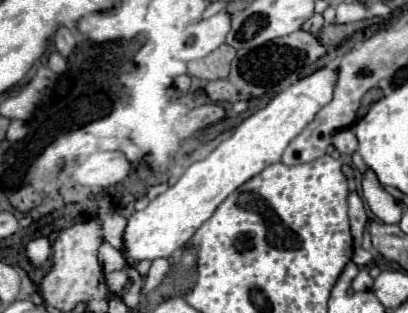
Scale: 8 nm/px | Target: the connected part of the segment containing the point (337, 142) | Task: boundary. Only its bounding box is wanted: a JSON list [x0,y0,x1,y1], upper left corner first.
[332,129,358,155]

